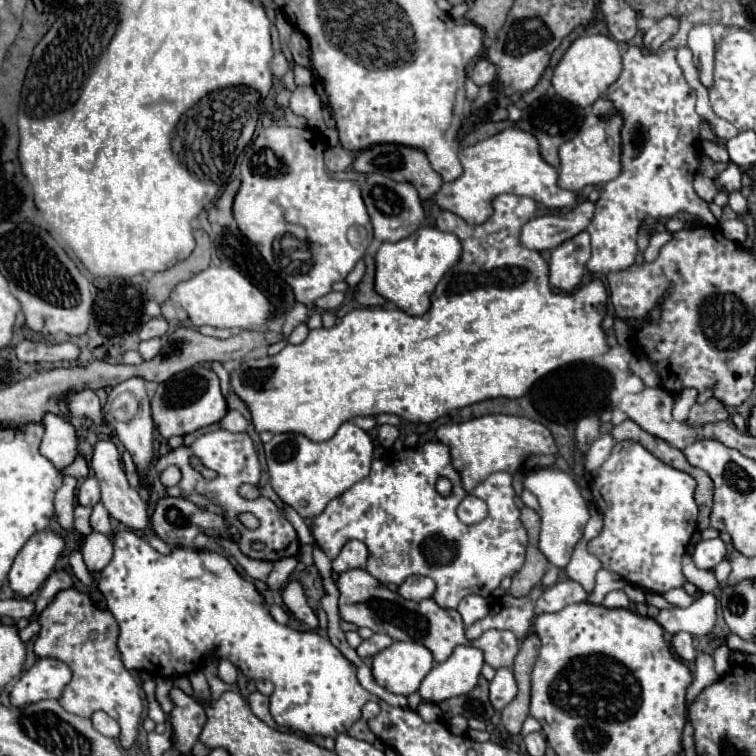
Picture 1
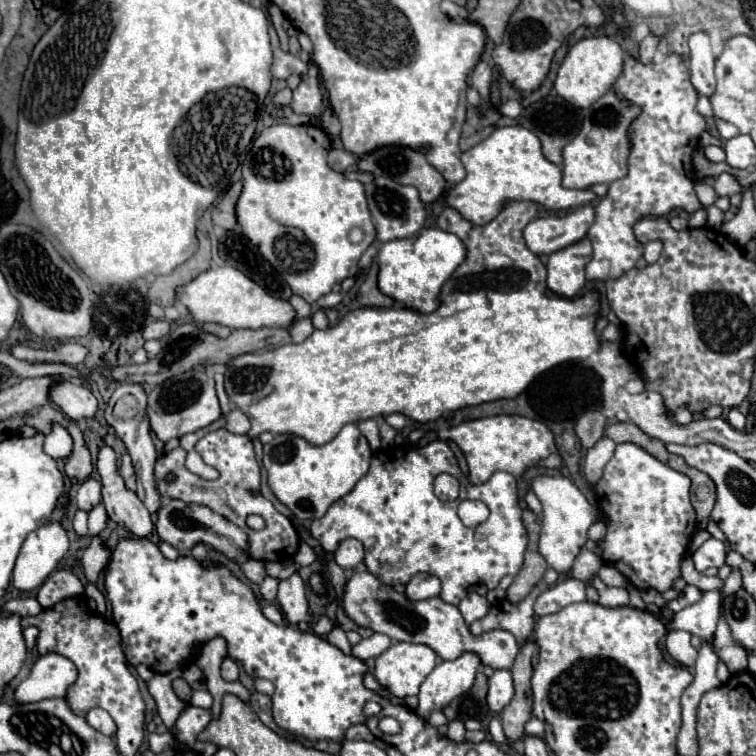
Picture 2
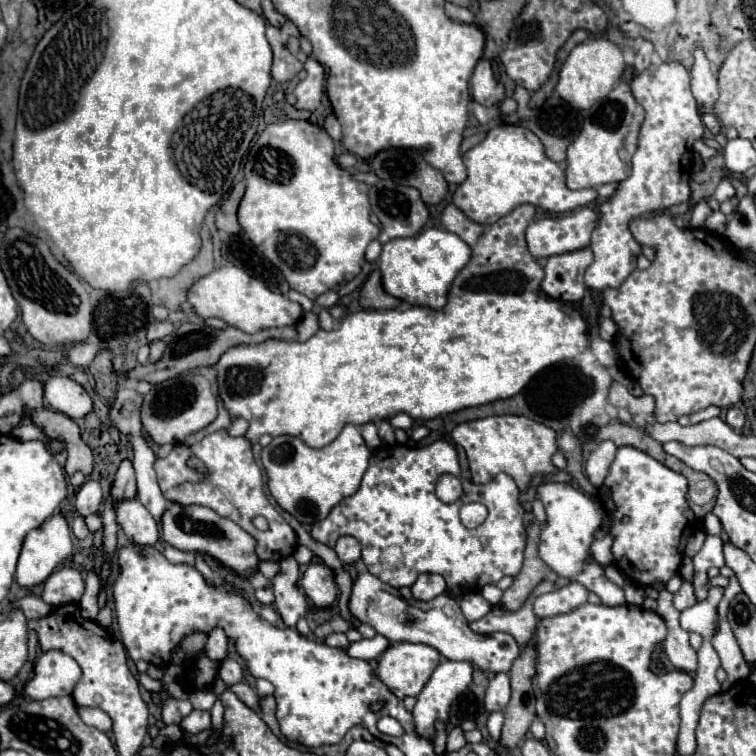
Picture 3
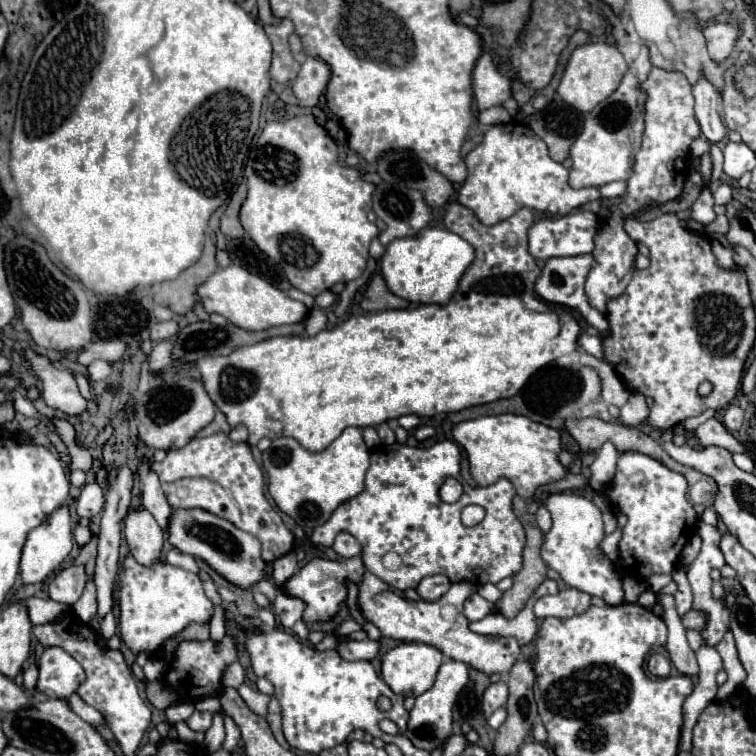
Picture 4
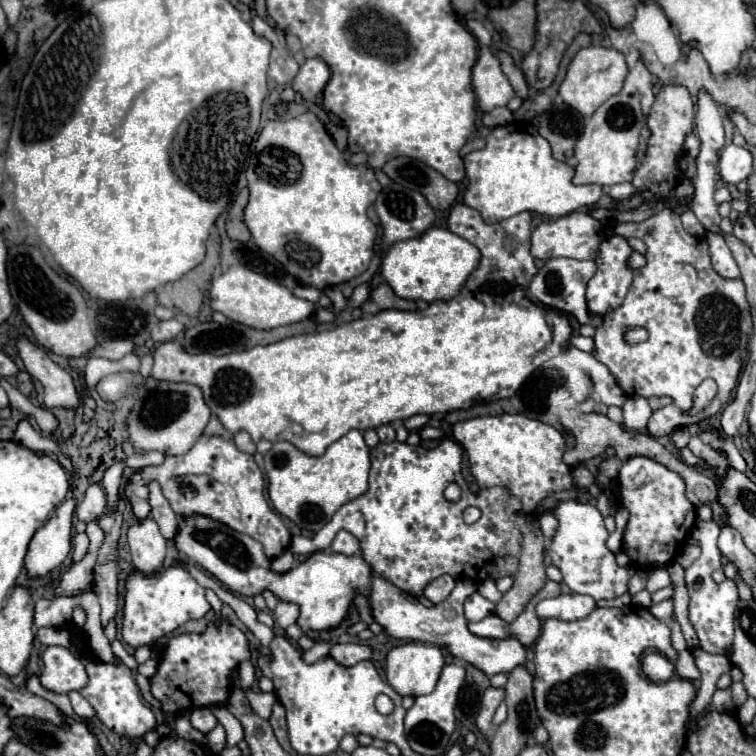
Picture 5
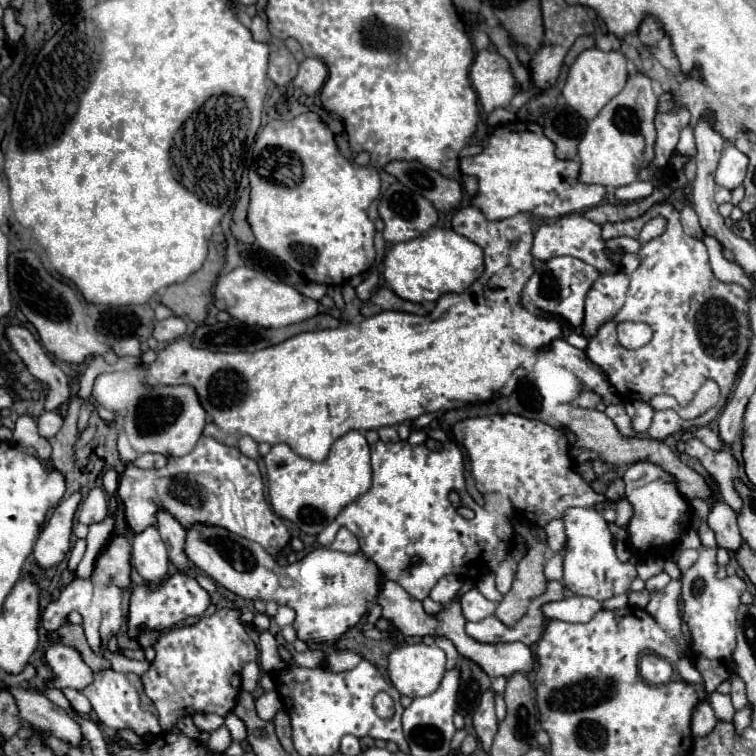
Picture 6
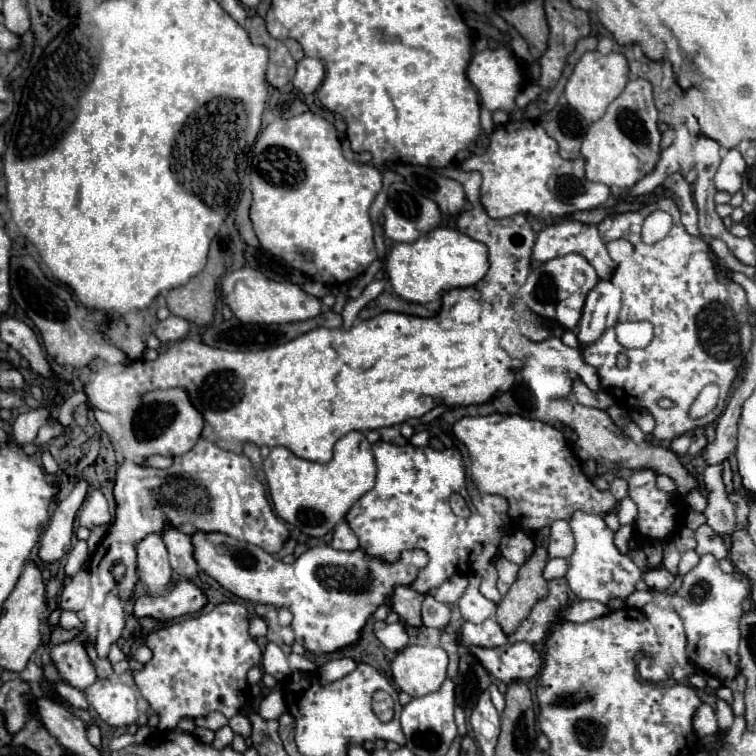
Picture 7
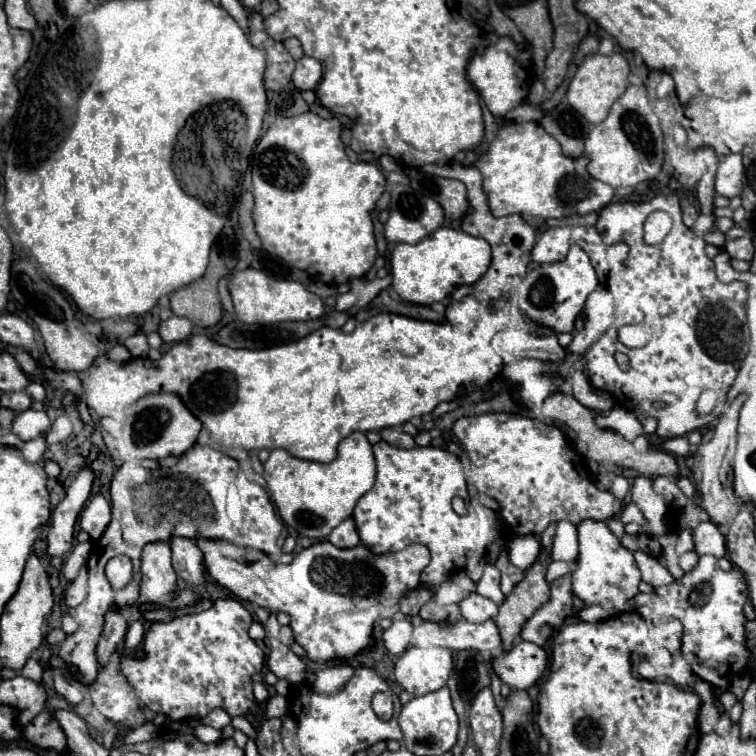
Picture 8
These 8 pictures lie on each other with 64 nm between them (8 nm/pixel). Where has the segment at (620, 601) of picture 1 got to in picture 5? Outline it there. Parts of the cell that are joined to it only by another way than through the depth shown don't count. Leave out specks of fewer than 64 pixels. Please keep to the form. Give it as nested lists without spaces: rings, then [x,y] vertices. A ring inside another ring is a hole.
[[[566,500],[560,502],[552,512],[558,520],[558,528],[550,540],[546,556],[550,558],[550,564],[554,564],[562,572],[564,584],[574,592],[588,594],[596,600],[614,600],[622,596],[628,590],[628,578],[634,574],[634,570],[628,566],[618,566],[614,554],[606,548],[608,530],[604,528],[604,518],[598,508],[590,502]]]

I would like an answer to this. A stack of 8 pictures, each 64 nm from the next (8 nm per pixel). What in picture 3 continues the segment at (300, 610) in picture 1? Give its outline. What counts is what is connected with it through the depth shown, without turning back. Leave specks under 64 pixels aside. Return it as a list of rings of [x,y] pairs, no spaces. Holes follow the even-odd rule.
[[[292,556],[280,560],[280,574],[272,580],[272,588],[276,596],[274,606],[286,626],[296,626],[296,622],[304,618],[308,612],[306,594],[298,586],[298,580],[300,580],[298,562]]]

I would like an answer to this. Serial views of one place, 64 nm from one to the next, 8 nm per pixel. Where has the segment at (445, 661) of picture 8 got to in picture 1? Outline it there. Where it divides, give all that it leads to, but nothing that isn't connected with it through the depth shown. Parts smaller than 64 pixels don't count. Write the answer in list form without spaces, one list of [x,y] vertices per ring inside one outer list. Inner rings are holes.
[[[394,642],[374,656],[374,682],[392,694],[410,696],[434,666],[432,652],[418,642]]]

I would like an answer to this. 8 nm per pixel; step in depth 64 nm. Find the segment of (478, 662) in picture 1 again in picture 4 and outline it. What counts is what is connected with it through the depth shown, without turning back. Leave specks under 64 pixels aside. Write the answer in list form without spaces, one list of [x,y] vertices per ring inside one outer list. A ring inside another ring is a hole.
[[[448,660],[448,662],[444,662],[440,666],[432,688],[416,698],[416,704],[410,710],[408,730],[404,732],[412,740],[414,746],[432,752],[440,742],[444,742],[452,734],[452,706],[454,706],[458,694],[462,692],[462,688],[468,684],[468,674],[470,674],[470,666],[468,664],[456,662],[456,660]]]

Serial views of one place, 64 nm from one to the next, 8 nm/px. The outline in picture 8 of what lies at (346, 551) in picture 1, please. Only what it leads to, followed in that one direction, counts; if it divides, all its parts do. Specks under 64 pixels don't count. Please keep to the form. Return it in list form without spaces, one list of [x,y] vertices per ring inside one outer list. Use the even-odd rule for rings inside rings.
[[[346,518],[344,522],[340,522],[328,536],[328,540],[336,546],[336,548],[354,548],[360,544],[360,538],[354,530],[354,522],[352,518]]]

